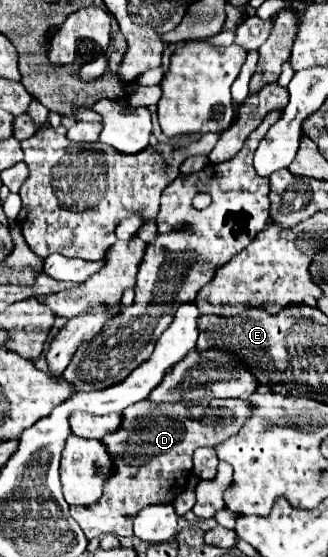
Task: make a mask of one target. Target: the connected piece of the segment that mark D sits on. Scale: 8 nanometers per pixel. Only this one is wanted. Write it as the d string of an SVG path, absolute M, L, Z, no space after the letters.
M137 403L125 409L121 417L119 429L101 439L107 453L113 453L113 473L103 485L101 499L89 507L71 507L73 519L81 525L89 541L107 533L131 537L133 519L143 507L171 503L185 491L193 467L193 451L197 447L213 447L221 437L231 437L243 421L233 417L225 407L213 407L209 403L185 407L175 403Z

